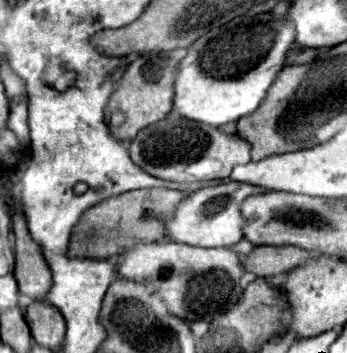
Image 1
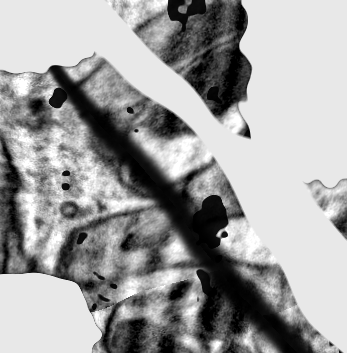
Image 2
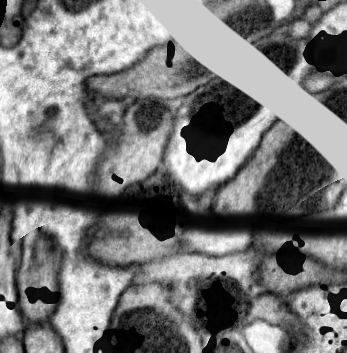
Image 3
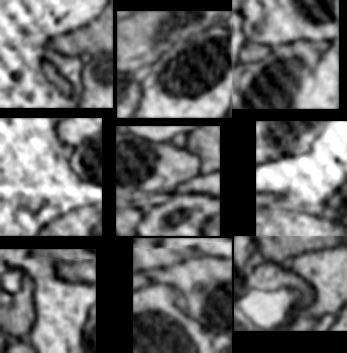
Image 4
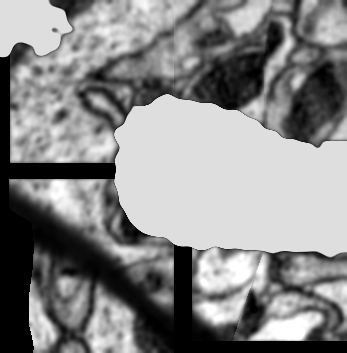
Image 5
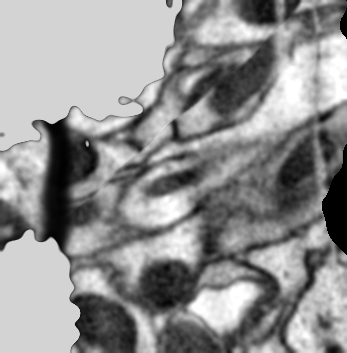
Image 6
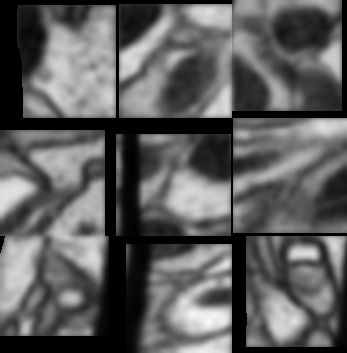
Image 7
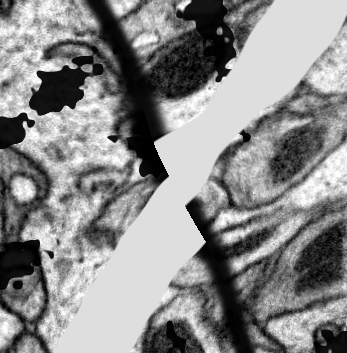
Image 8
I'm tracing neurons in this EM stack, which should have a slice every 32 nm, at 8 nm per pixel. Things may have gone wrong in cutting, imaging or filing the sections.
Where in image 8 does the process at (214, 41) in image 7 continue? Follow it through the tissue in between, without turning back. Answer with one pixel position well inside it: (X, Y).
(269, 166)

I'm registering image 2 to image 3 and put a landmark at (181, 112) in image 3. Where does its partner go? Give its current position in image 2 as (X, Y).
(141, 119)

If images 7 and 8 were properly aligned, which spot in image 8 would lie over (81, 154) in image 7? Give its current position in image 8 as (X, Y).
(310, 320)

